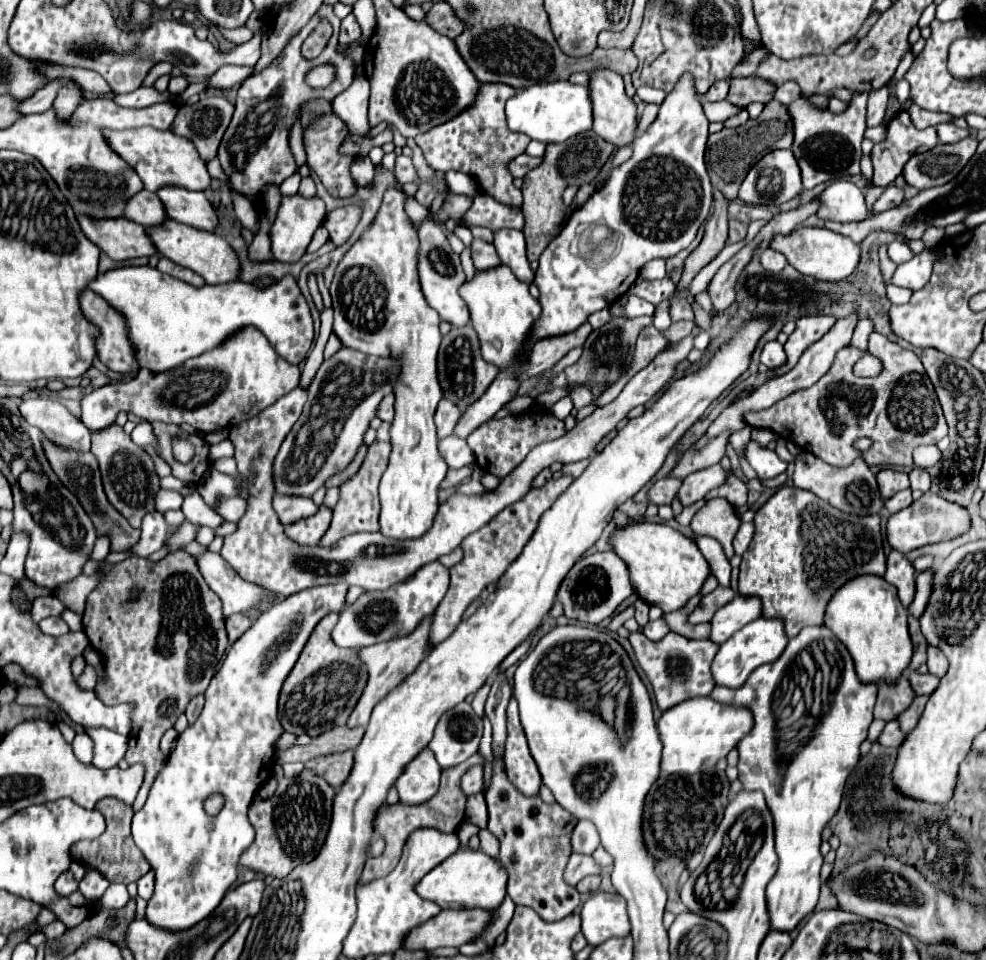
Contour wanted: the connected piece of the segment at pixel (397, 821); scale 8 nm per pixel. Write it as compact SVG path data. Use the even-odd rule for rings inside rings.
M472 755L472 759L468 759L468 763L460 763L460 767L450 767L450 769L444 769L442 771L442 779L440 779L440 791L428 801L428 803L422 803L422 805L416 805L416 807L408 807L408 805L386 805L384 811L380 811L380 819L376 821L376 833L382 835L386 839L386 849L380 857L374 857L374 859L368 859L368 863L364 865L364 873L362 873L362 881L364 883L370 883L374 879L380 879L380 877L386 877L394 867L396 863L400 861L400 855L402 855L402 849L404 849L404 843L408 839L408 835L414 831L414 829L420 829L420 827L434 827L434 829L440 829L444 833L454 833L458 829L458 825L462 823L464 819L464 807L466 807L467 797L460 791L458 783L460 783L460 775L464 775L464 771L472 765L480 763L480 755Z

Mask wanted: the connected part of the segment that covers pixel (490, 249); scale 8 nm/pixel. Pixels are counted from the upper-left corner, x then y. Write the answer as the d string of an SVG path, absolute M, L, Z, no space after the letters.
M480 239L472 241L472 261L480 271L488 271L500 265L500 257L496 255L494 245Z

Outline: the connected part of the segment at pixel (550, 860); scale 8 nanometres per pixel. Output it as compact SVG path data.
M494 761L494 775L492 775L488 795L486 795L486 803L488 803L488 815L490 815L488 829L500 839L500 857L498 857L498 861L508 873L508 895L512 897L512 901L516 905L532 907L542 919L548 919L548 921L556 921L556 919L562 919L562 917L570 915L580 905L580 895L578 895L578 891L574 887L568 887L564 883L562 871L564 871L568 855L570 855L570 835L572 835L572 829L576 827L578 819L572 817L558 803L546 805L540 797L520 795L520 791L516 791L512 787L512 783L506 781L502 761Z

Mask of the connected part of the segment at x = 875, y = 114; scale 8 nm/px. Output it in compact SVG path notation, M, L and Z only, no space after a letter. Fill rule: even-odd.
M882 87L874 93L870 93L867 103L866 122L870 127L882 125L883 115L886 115L886 105L888 105L888 89Z

